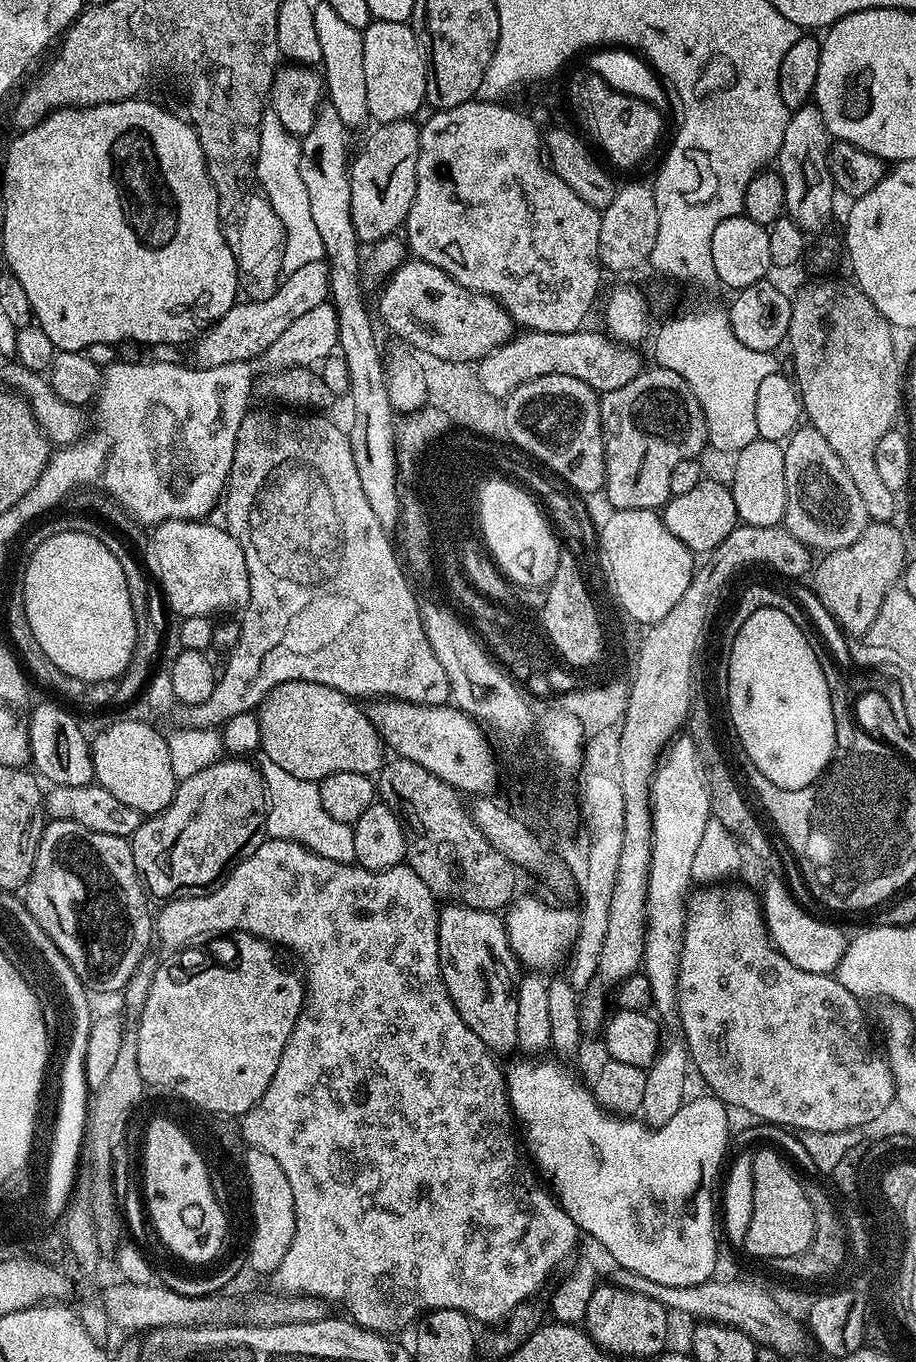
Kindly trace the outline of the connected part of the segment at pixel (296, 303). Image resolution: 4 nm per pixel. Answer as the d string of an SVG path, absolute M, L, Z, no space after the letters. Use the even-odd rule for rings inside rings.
M324 260L310 262L310 266L302 266L299 270L287 273L281 279L276 293L265 300L249 300L232 305L222 318L212 323L212 327L201 332L195 341L195 363L202 368L226 366L226 362L255 361L286 331L286 326L294 322L301 314L314 310L314 306L325 303L329 299L328 265Z

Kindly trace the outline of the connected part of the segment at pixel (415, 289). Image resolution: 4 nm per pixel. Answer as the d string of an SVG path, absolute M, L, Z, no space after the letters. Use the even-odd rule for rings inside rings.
M405 259L392 271L391 276L383 281L384 289L380 292L380 301L376 308L380 311L380 320L400 340L405 340L412 348L425 352L428 358L440 358L451 363L471 365L491 354L498 346L502 346L514 335L512 316L492 296L470 290L462 286L450 274L438 270L425 260Z

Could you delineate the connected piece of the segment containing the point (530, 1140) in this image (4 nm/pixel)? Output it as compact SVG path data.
M520 1058L512 1069L506 1072L506 1091L508 1103L512 1115L518 1121L519 1131L522 1133L522 1140L528 1143L528 1152L532 1155L531 1163L538 1169L539 1175L548 1179L547 1187L551 1195L558 1198L561 1208L570 1214L570 1218L576 1223L577 1229L584 1236L593 1236L609 1250L609 1257L613 1265L625 1268L642 1278L650 1278L650 1282L658 1282L662 1286L698 1286L702 1282L713 1279L716 1272L716 1230L718 1234L718 1212L712 1209L712 1187L716 1184L716 1175L720 1172L720 1163L724 1160L724 1151L730 1148L730 1129L728 1130L729 1109L724 1101L717 1100L711 1094L700 1096L697 1100L689 1099L666 1122L661 1128L650 1128L640 1118L629 1118L624 1114L613 1114L607 1108L603 1108L593 1095L591 1087L583 1084L574 1073L568 1068L563 1068L555 1059L540 1060L535 1064L535 1059Z

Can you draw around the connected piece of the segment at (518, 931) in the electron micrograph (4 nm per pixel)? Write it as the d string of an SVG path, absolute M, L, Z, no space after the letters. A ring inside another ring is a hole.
M517 899L506 912L508 941L512 952L523 967L524 964L528 967L525 969L548 974L551 968L556 968L564 959L563 964L569 959L575 946L577 915L574 912L551 908L544 900L519 900Z

